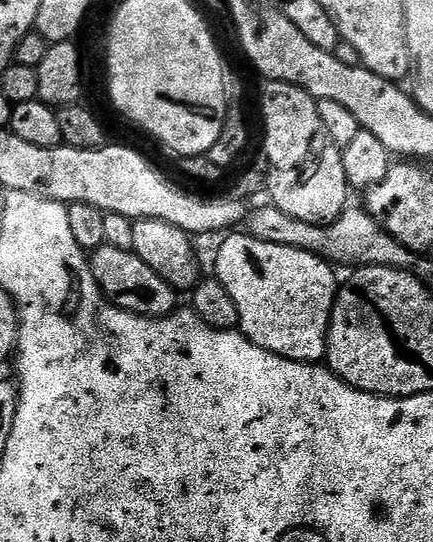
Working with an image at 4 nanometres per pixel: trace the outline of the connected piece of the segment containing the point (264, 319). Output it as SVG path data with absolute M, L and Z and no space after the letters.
M238 233L227 234L223 238L227 239L219 245L213 274L224 285L224 289L228 289L232 301L236 301L236 309L240 313L238 327L242 334L260 345L260 349L268 349L268 353L276 353L297 363L321 364L326 358L326 334L336 298L335 268L311 251L274 245L245 233L234 234Z

